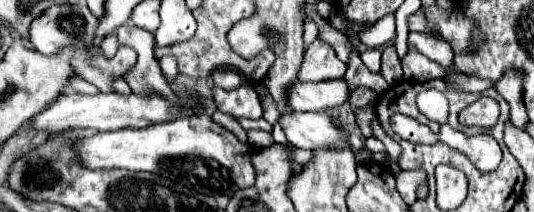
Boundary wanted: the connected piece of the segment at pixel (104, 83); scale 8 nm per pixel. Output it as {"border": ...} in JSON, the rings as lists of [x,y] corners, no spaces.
{"border":[[[123,46],[115,58],[105,58],[101,50],[97,50],[97,58],[85,58],[85,54],[79,50],[77,58],[73,58],[73,70],[77,70],[77,76],[83,80],[95,84],[101,92],[113,92],[111,80],[131,68],[135,60],[137,54],[129,46]]]}

